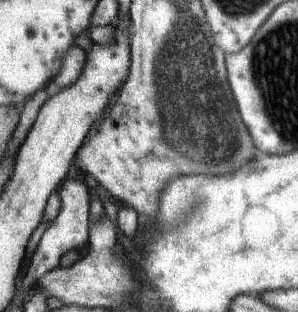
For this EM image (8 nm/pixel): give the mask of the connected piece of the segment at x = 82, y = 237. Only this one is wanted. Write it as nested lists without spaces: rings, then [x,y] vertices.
[[[70,177],[67,183],[63,183],[59,191],[61,196],[61,209],[57,217],[49,220],[49,227],[43,233],[31,263],[25,268],[25,277],[23,279],[41,279],[43,275],[47,275],[49,271],[55,269],[61,263],[61,257],[71,249],[79,252],[87,251],[87,243],[89,239],[89,204],[92,193],[88,191],[85,183]]]

